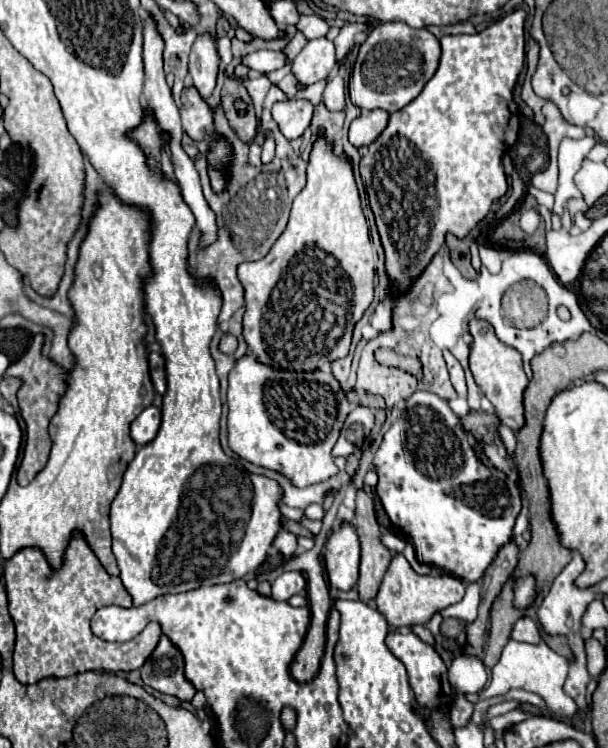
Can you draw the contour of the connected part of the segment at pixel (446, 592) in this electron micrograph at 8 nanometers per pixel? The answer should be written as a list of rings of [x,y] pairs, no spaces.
[[[398,553],[398,555],[394,555],[394,559],[382,579],[382,585],[380,585],[380,591],[376,597],[376,605],[392,629],[410,629],[414,625],[428,623],[434,613],[440,613],[442,609],[462,601],[462,597],[464,597],[464,585],[460,579],[446,575],[446,573],[442,573],[438,577],[418,575],[410,567],[410,563],[404,559],[404,555]]]

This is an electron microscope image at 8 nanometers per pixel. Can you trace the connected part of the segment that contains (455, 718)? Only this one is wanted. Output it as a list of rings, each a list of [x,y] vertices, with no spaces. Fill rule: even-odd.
[[[458,693],[454,697],[452,707],[450,707],[450,723],[452,723],[452,729],[458,729],[458,727],[468,725],[468,721],[472,719],[472,713],[474,713],[474,703],[466,701],[466,697],[462,693]]]

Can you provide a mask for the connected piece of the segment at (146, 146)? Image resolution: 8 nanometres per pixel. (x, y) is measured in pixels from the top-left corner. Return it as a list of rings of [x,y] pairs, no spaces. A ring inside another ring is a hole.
[[[146,117],[144,123],[136,131],[132,131],[132,137],[146,151],[146,155],[150,157],[150,163],[154,165],[154,159],[160,155],[160,147],[162,147],[162,137],[156,127],[156,121],[152,117]]]

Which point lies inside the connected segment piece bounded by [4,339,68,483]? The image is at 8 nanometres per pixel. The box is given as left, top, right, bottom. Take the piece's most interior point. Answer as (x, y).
(44, 383)

